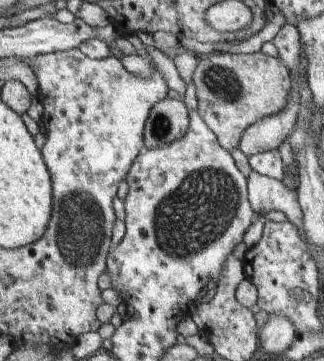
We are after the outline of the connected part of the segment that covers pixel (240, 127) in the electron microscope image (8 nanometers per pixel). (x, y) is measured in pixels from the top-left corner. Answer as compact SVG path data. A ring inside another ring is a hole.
M262 51L248 54L212 52L199 56L193 82L201 117L213 129L221 145L230 151L240 145L250 125L284 110L293 89L289 68L279 58Z

